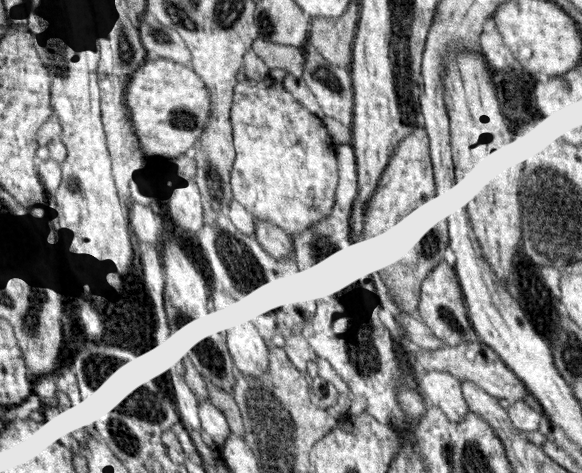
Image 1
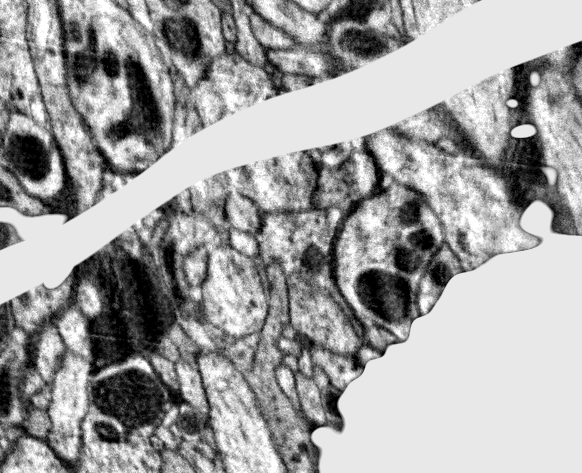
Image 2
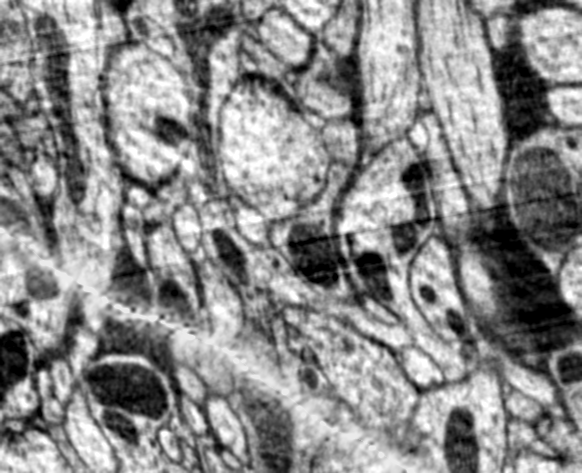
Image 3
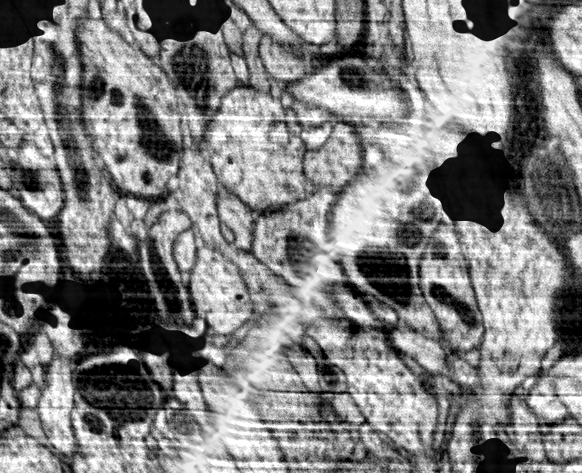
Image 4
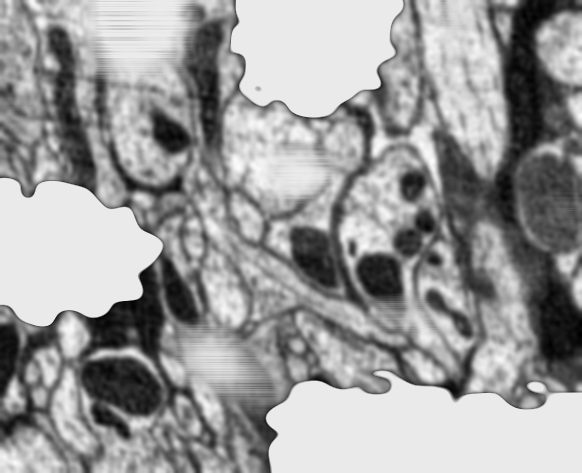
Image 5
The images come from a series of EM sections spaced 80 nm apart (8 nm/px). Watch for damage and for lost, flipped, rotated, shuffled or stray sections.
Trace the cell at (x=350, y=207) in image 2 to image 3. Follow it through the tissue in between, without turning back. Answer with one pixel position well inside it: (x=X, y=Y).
(x=342, y=137)

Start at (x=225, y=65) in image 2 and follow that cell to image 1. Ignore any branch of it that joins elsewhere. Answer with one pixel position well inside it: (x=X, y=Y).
(x=285, y=174)

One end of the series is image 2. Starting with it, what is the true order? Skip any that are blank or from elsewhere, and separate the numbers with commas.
2, 4, 5, 3, 1

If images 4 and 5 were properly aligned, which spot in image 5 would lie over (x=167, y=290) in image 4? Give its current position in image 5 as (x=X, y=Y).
(x=173, y=281)

